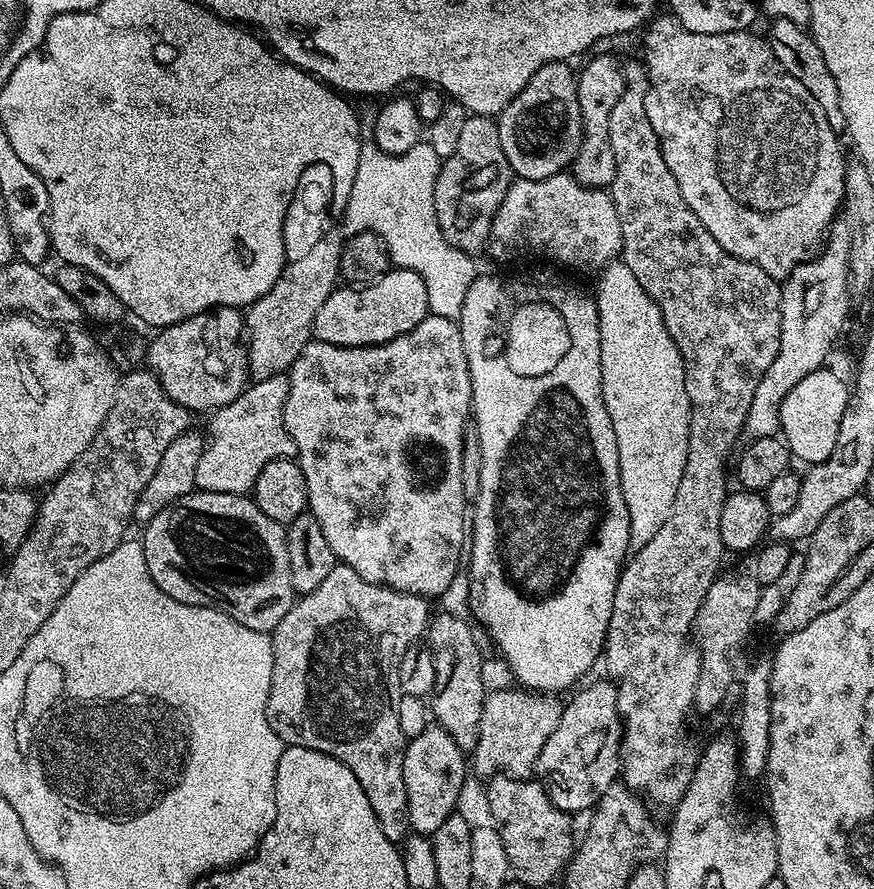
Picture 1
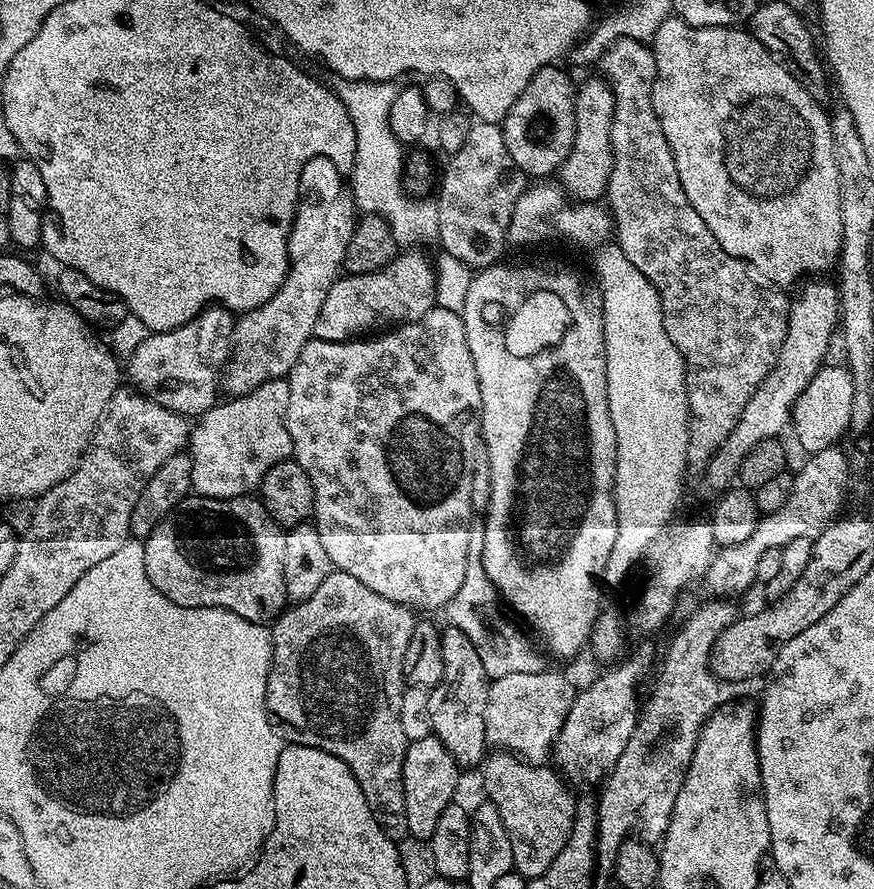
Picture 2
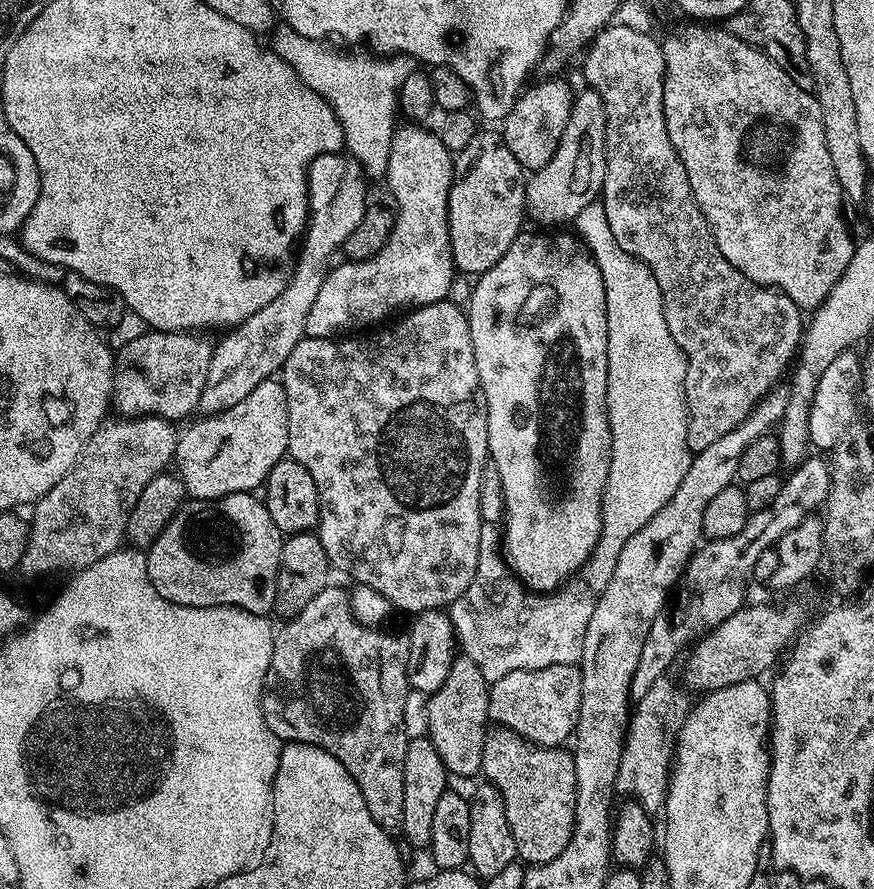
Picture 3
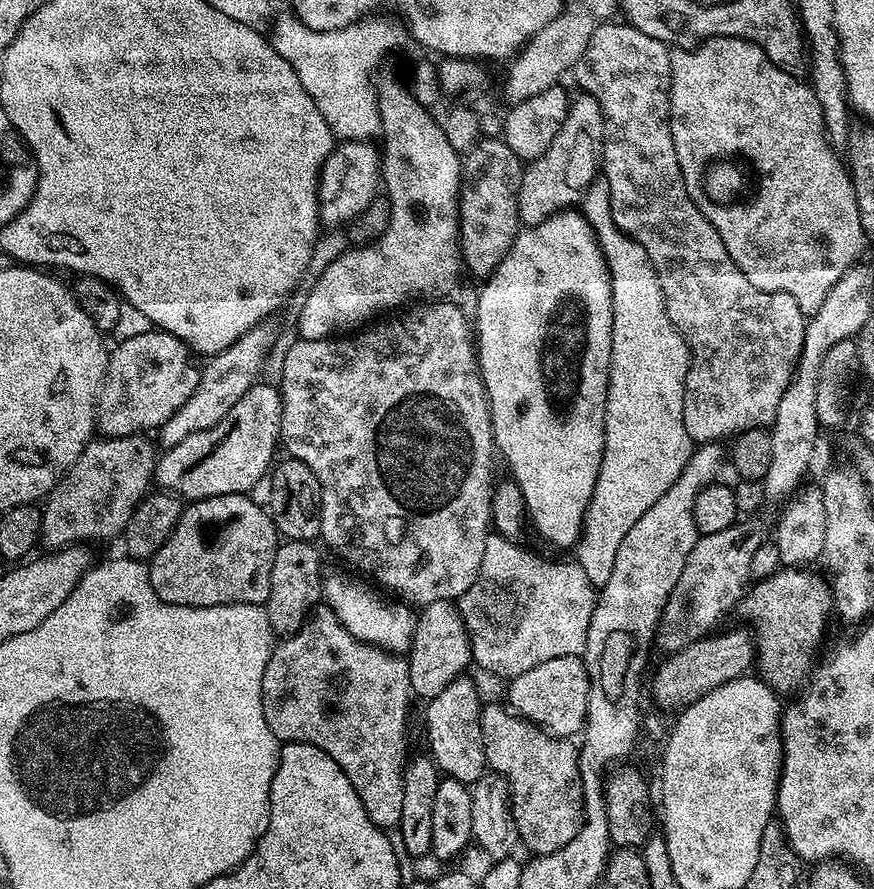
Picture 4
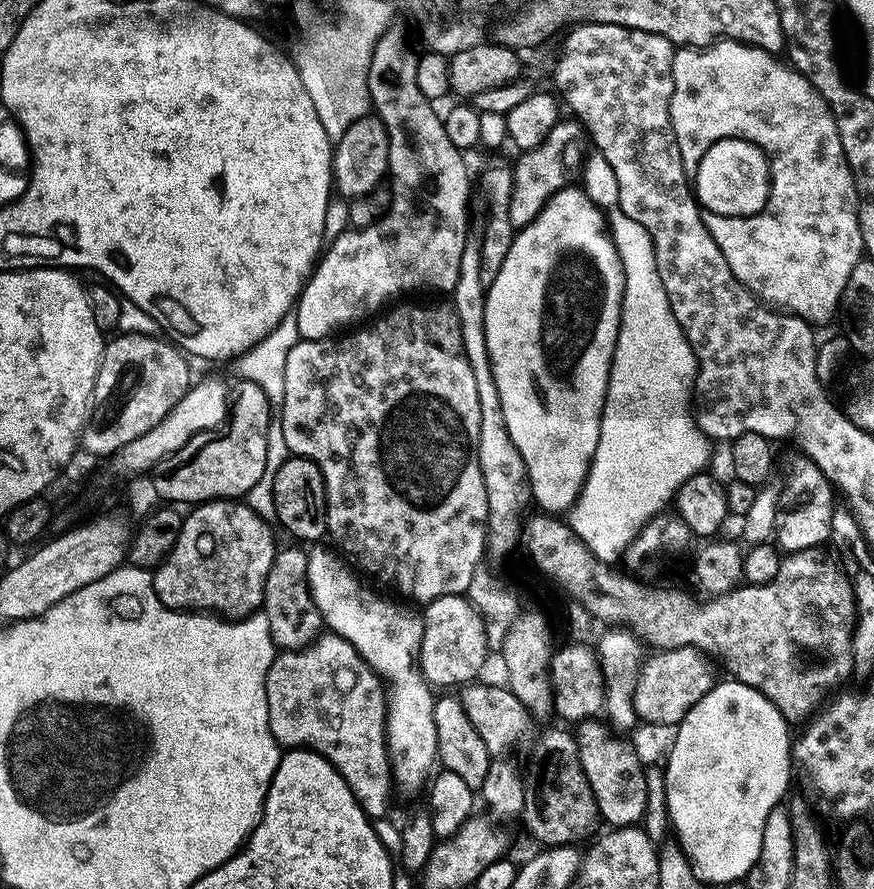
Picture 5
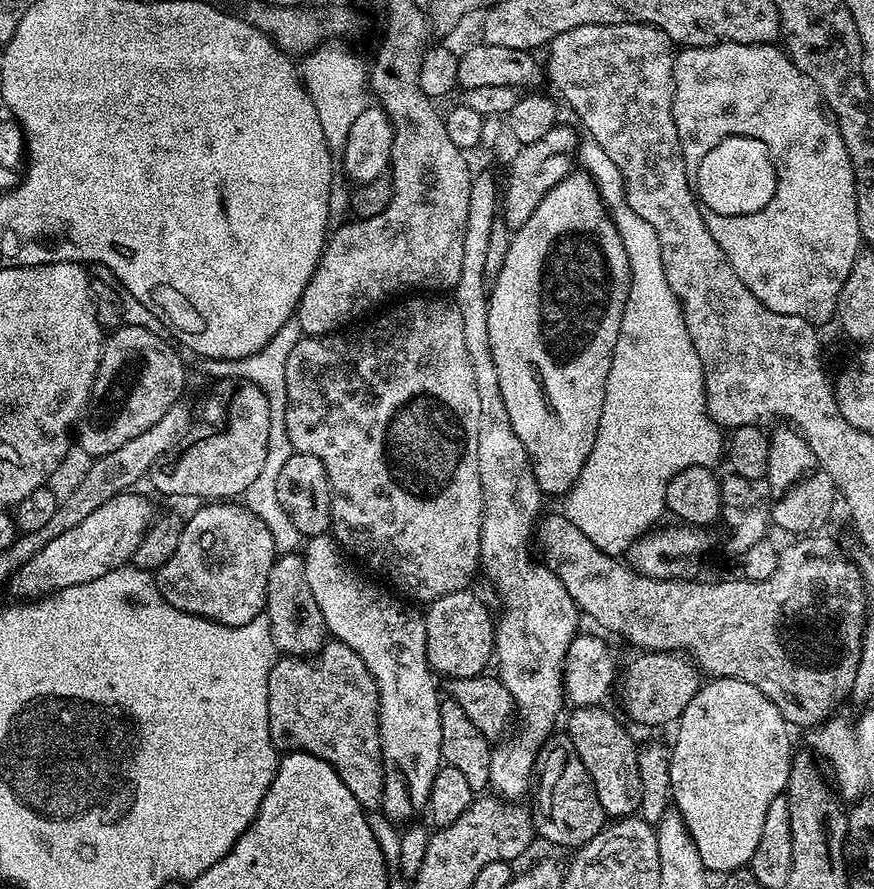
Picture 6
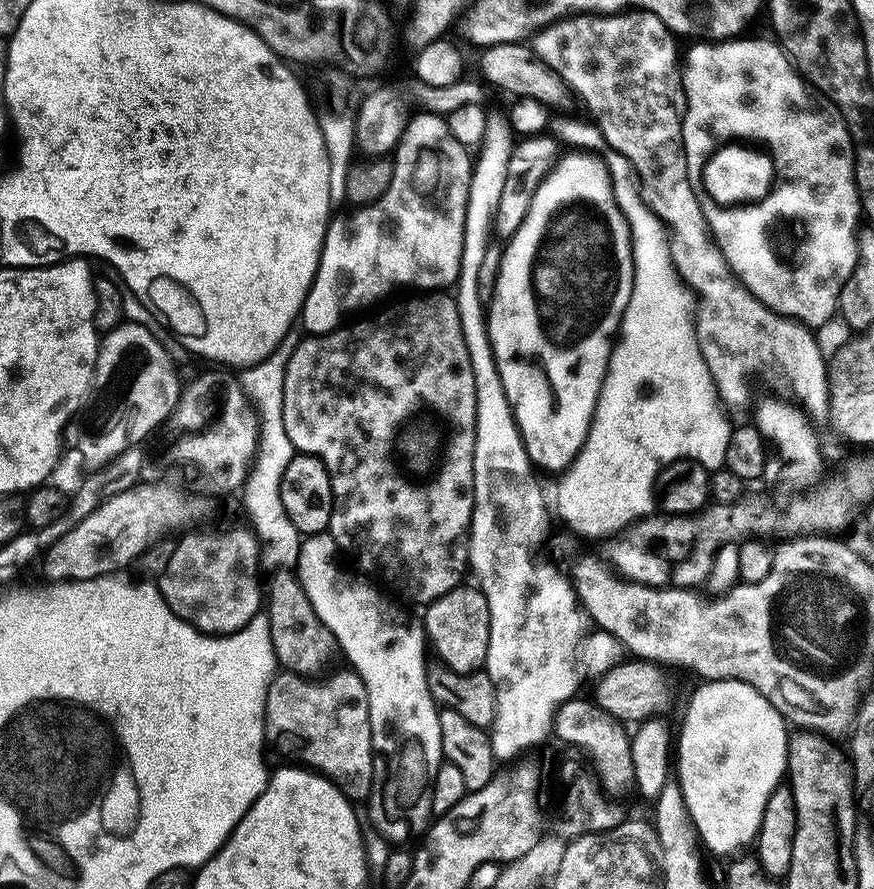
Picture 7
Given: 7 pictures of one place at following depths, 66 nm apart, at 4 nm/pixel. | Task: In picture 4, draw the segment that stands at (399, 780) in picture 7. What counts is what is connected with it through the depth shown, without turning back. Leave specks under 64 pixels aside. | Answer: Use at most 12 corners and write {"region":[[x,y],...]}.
{"region":[[355,575],[322,596],[362,643],[407,653],[417,613]]}

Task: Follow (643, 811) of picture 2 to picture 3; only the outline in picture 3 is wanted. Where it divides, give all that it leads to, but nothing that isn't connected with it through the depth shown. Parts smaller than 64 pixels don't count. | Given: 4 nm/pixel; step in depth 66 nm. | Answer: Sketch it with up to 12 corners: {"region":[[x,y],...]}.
{"region":[[672,678],[635,701],[616,791],[664,807],[689,693]]}

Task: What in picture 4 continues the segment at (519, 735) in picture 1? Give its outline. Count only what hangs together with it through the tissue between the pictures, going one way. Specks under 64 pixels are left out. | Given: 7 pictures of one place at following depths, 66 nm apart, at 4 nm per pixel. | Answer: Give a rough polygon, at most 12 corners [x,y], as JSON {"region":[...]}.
{"region":[[581,657],[511,677],[506,704],[550,736],[583,729],[590,678]]}

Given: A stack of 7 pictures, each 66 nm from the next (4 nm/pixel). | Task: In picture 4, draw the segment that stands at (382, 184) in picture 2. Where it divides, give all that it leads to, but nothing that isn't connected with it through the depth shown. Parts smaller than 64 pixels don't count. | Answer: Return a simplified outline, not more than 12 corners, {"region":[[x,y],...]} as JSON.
{"region":[[403,23],[270,29],[340,142],[380,136],[374,73]]}

